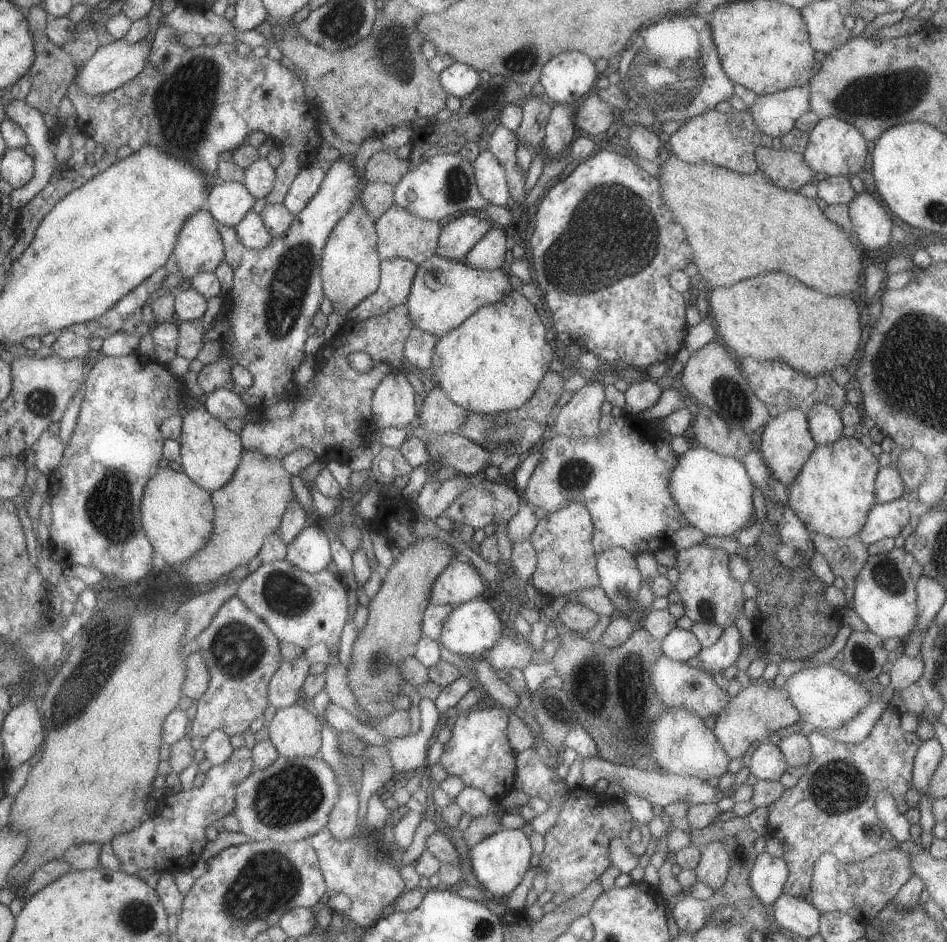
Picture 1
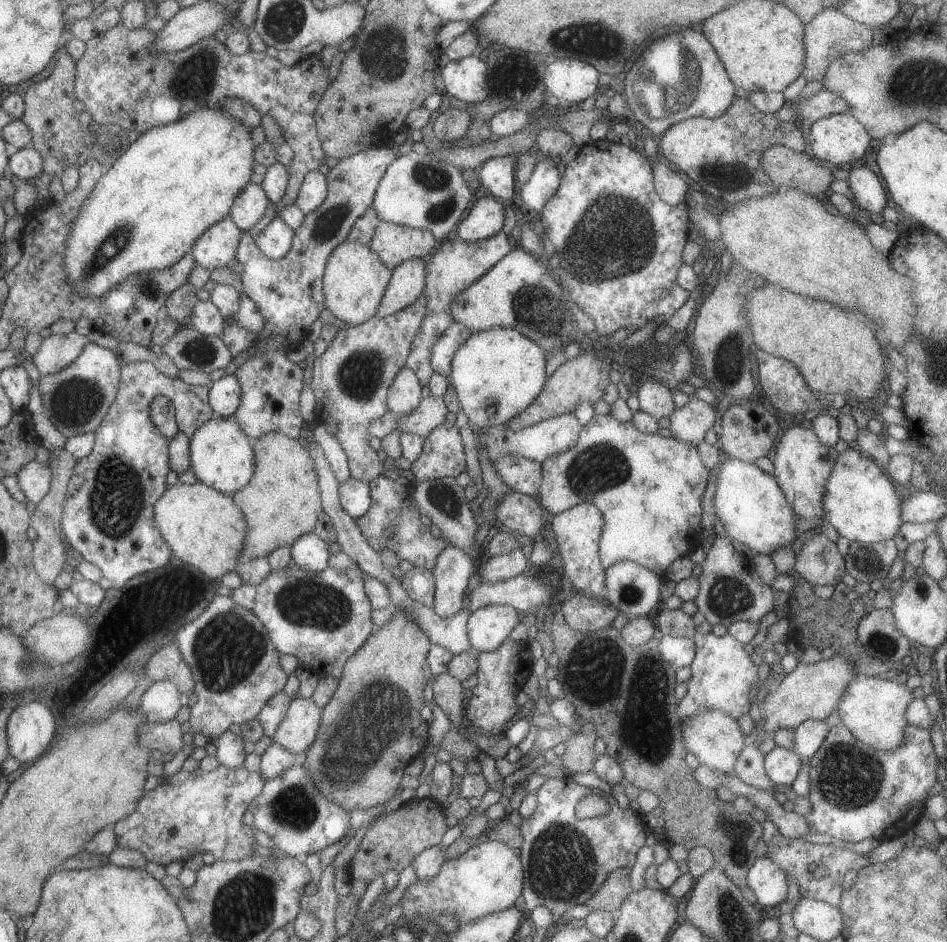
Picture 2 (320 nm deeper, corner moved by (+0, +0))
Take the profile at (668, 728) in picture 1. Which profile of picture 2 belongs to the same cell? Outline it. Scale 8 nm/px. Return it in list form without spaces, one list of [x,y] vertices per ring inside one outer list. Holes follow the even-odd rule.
[[[750,740],[746,742],[737,757],[734,774],[746,785],[773,794],[771,788],[773,788],[774,782],[764,771],[764,756],[751,744]]]

